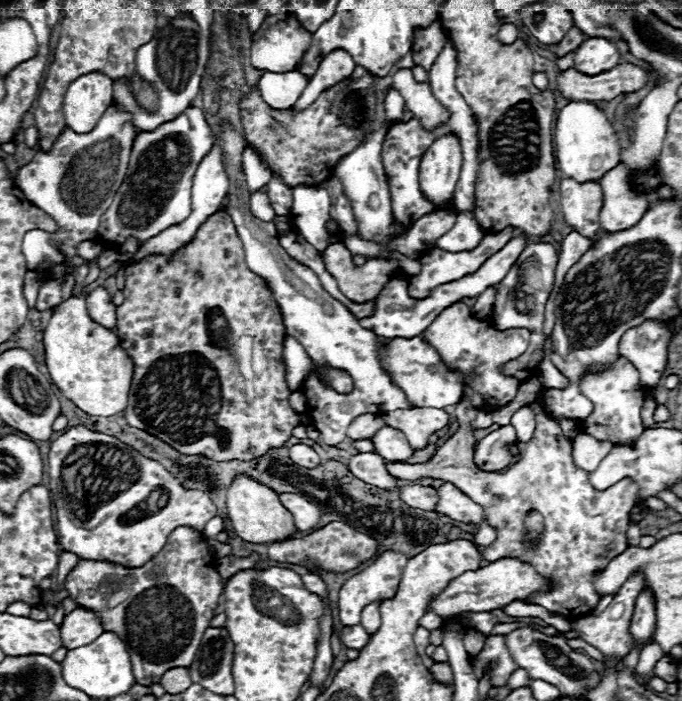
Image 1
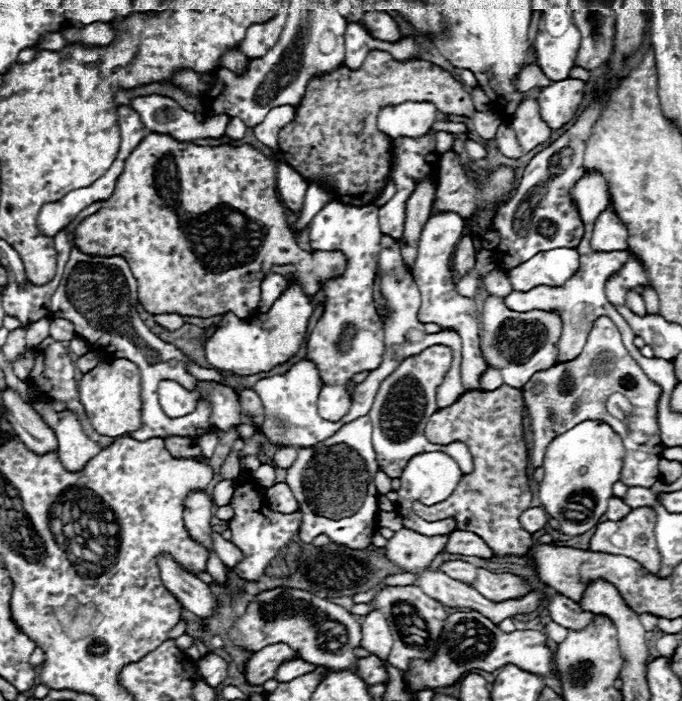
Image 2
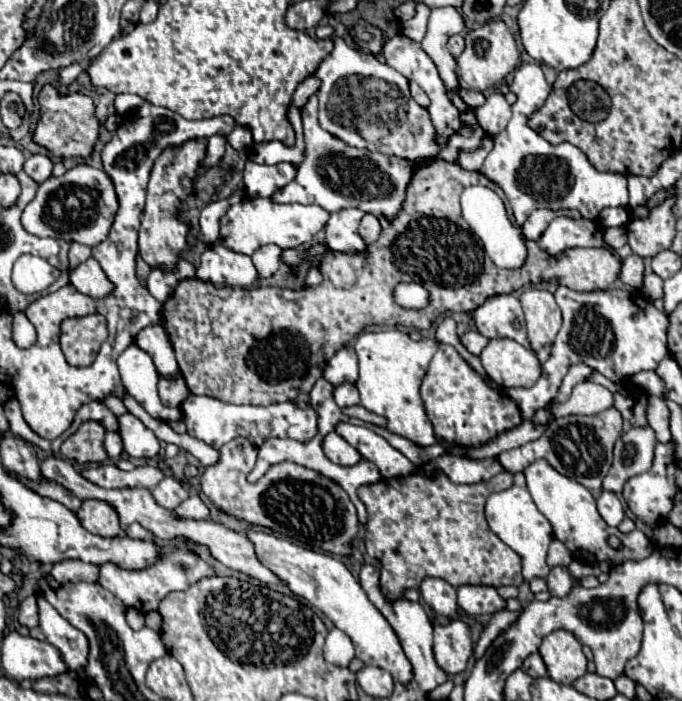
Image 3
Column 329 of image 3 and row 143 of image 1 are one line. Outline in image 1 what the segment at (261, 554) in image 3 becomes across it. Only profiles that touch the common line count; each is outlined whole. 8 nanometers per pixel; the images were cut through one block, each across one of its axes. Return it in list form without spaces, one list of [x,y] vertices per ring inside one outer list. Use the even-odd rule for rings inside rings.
[[[586,100],[568,102],[564,108],[558,110],[554,126],[554,144],[560,172],[578,182],[600,180],[608,170],[620,164],[620,146],[616,132],[610,126],[610,120],[596,104]]]

